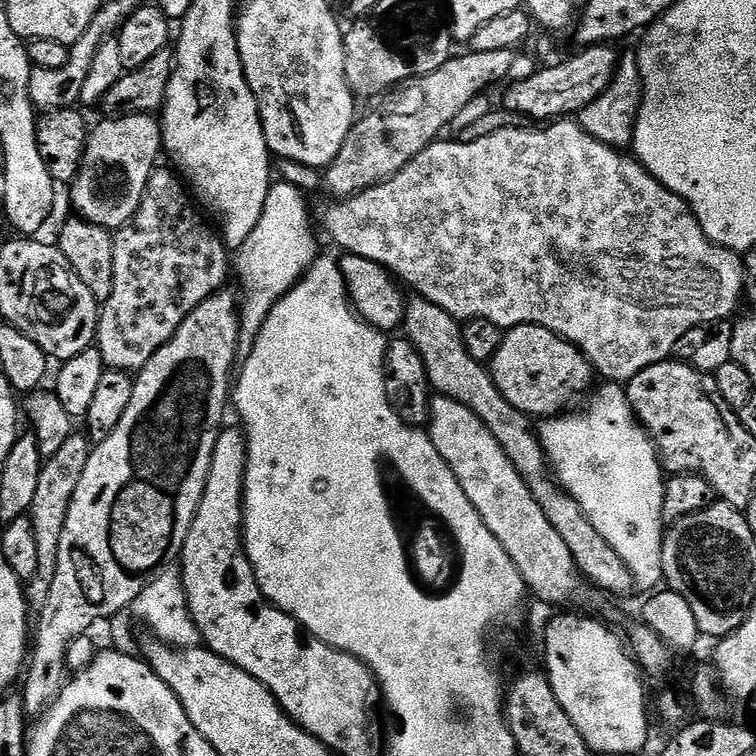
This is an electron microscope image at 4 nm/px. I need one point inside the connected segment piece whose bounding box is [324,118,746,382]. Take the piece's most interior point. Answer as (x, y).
(554, 228)

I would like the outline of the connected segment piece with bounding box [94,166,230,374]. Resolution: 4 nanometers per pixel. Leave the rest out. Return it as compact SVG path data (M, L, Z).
M163 166L153 171L134 218L112 237L114 290L99 309L94 344L99 348L105 365L117 372L139 373L146 362L150 362L150 358L154 358L154 354L174 338L189 314L227 285L224 283L228 280L228 272L230 276L229 249L214 228L212 233L211 226L200 217L201 209L186 191L181 177L175 171L169 171Z

